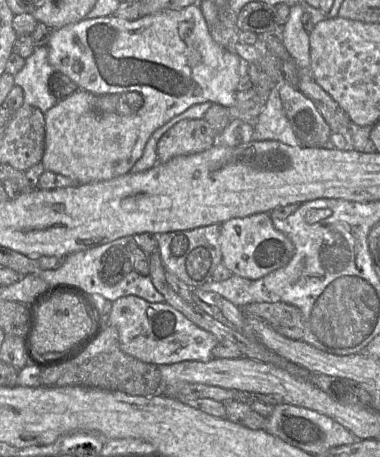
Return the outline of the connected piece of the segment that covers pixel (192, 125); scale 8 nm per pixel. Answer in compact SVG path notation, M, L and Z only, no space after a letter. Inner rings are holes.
M205 119L182 120L159 139L158 163L206 151L218 142L219 134Z

